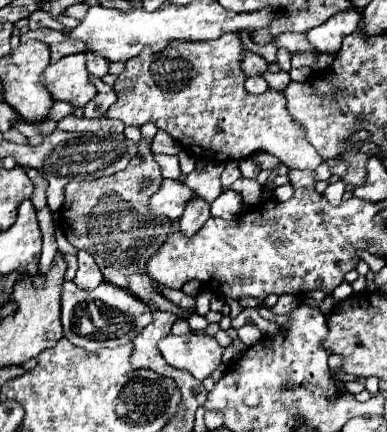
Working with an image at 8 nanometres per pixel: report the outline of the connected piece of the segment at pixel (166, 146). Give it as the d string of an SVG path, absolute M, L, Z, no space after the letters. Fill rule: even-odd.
M158 130L152 145L151 151L153 154L178 154L182 150L182 146L176 142L167 132Z

